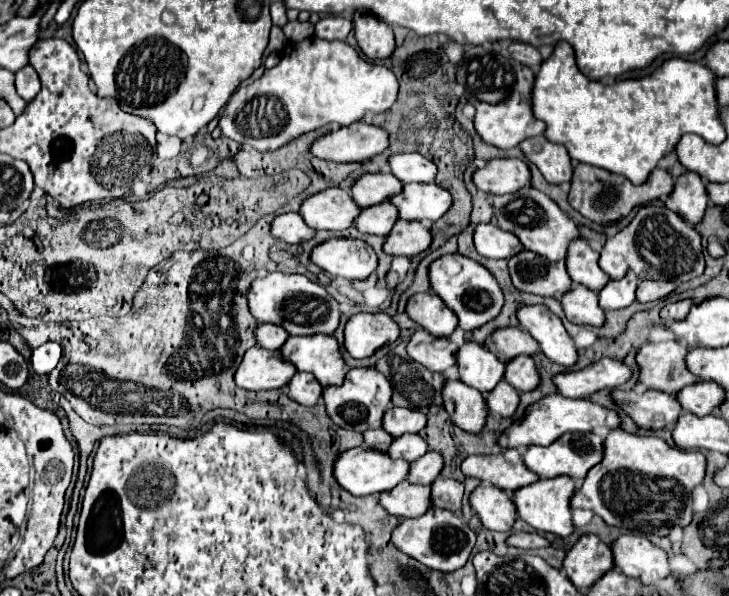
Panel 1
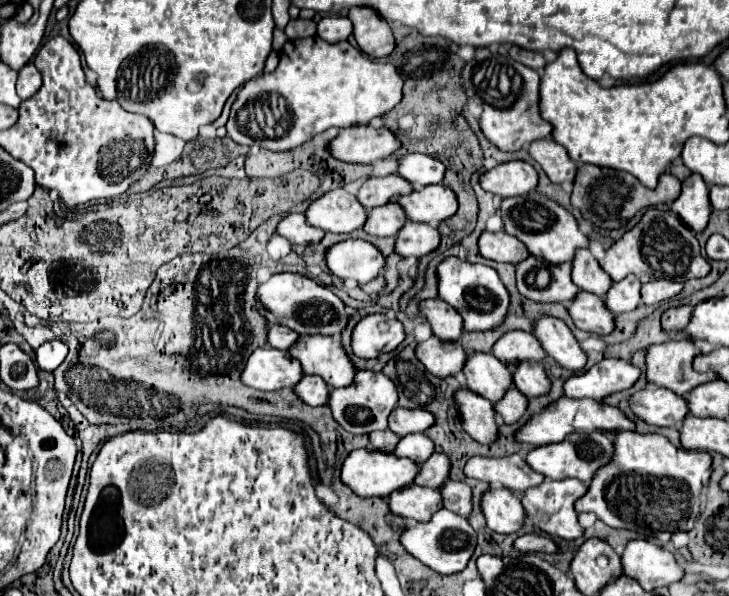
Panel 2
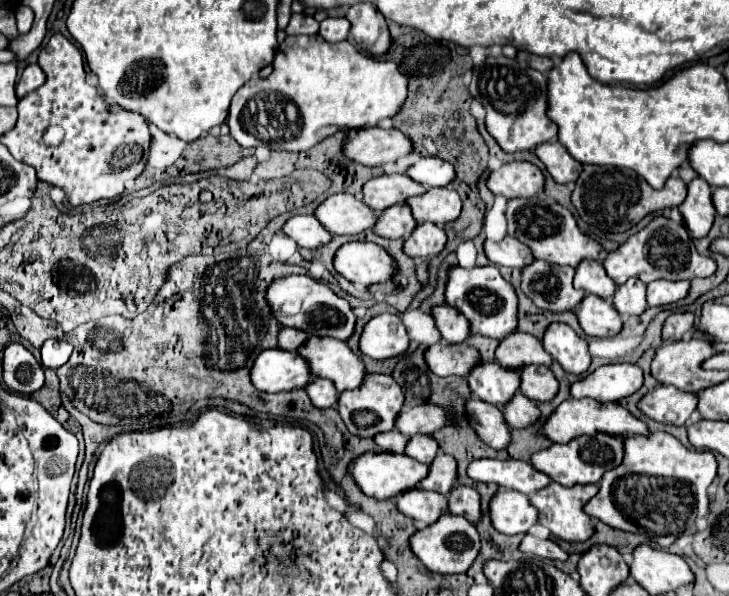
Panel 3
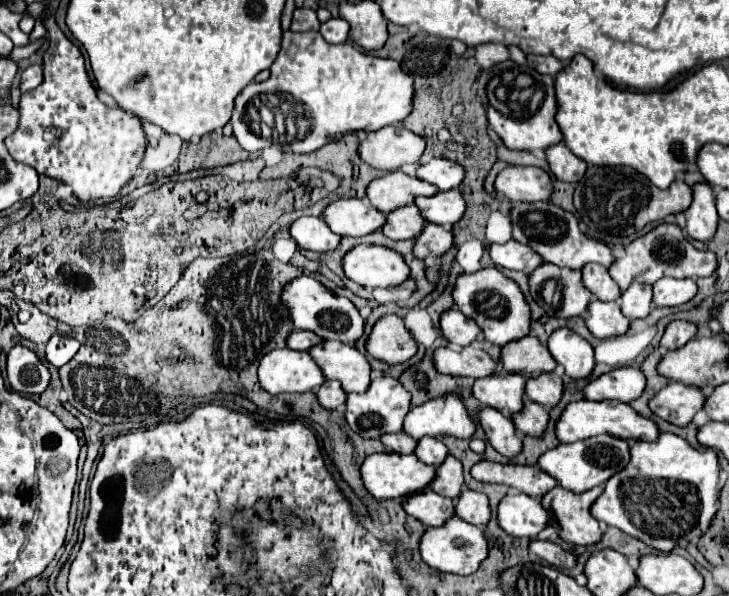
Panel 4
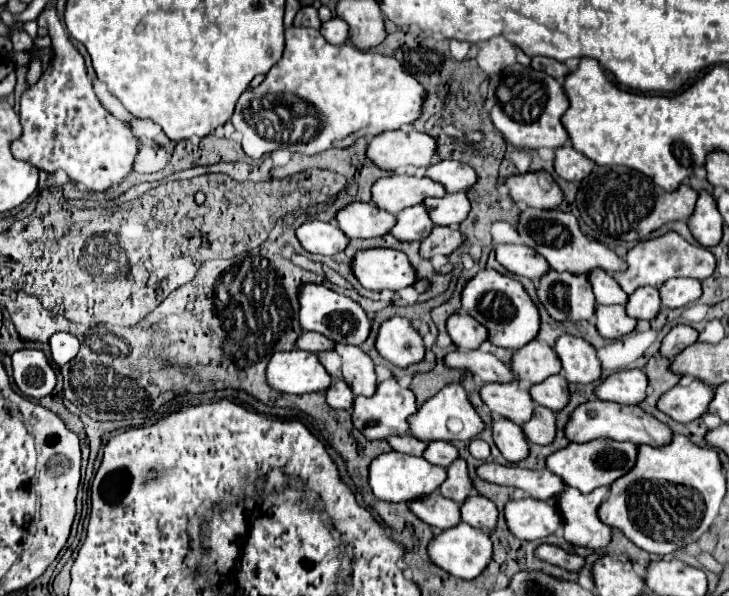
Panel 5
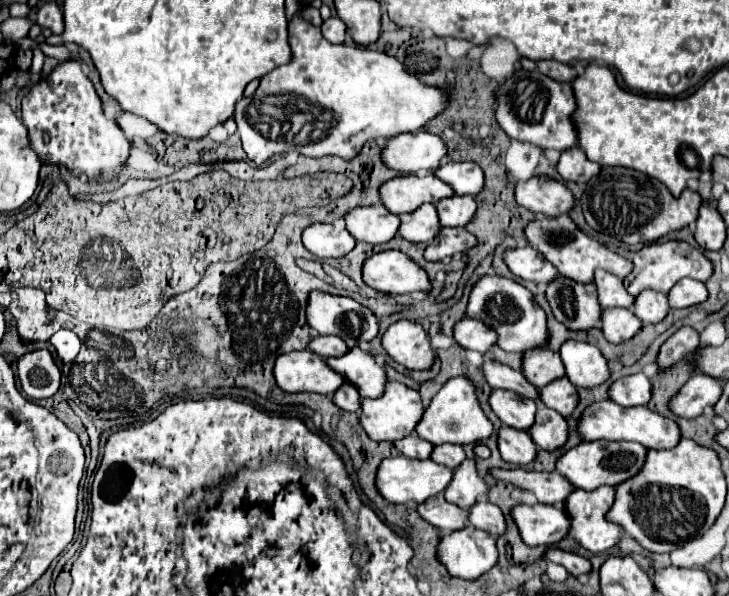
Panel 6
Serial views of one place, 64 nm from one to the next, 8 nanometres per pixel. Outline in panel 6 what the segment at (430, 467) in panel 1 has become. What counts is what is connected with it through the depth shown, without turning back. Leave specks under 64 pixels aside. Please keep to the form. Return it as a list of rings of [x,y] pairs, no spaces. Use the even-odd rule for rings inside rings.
[[[472,458],[464,460],[464,464],[454,472],[452,484],[446,488],[444,498],[452,504],[458,504],[460,508],[472,508],[482,496],[488,494],[488,490],[490,486],[478,476],[476,458]]]

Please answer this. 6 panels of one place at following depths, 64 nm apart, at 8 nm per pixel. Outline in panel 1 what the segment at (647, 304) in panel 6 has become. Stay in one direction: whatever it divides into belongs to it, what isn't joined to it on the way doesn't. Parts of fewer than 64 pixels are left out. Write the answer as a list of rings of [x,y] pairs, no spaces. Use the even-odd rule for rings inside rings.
[[[628,272],[622,280],[610,280],[604,290],[598,294],[600,306],[610,312],[610,310],[620,310],[636,302],[636,288],[638,288],[638,276],[634,272]]]

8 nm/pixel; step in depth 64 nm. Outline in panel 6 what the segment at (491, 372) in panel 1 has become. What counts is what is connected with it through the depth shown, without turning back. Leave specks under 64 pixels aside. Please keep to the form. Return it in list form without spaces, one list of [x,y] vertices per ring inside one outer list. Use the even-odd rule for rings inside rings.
[[[494,390],[490,396],[490,406],[496,416],[510,428],[516,430],[530,430],[536,416],[536,404],[532,400],[524,400],[514,392],[500,392]]]

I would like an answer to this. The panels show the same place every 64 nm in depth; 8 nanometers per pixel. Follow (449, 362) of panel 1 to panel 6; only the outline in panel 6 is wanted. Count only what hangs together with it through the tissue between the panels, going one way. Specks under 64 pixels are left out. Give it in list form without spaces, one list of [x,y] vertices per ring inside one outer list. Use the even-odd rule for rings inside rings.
[[[484,358],[482,370],[486,374],[486,380],[492,388],[500,388],[500,390],[512,390],[524,398],[534,400],[538,406],[542,406],[540,402],[540,390],[536,386],[532,386],[526,376],[518,370],[512,370],[510,366],[504,364],[494,364],[492,360]]]

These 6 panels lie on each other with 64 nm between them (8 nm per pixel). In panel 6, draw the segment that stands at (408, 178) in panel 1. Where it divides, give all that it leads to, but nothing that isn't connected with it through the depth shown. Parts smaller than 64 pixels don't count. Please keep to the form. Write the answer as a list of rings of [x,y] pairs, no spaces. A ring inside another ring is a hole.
[[[446,162],[434,172],[440,180],[448,182],[456,194],[476,196],[484,188],[484,172],[476,162]]]

